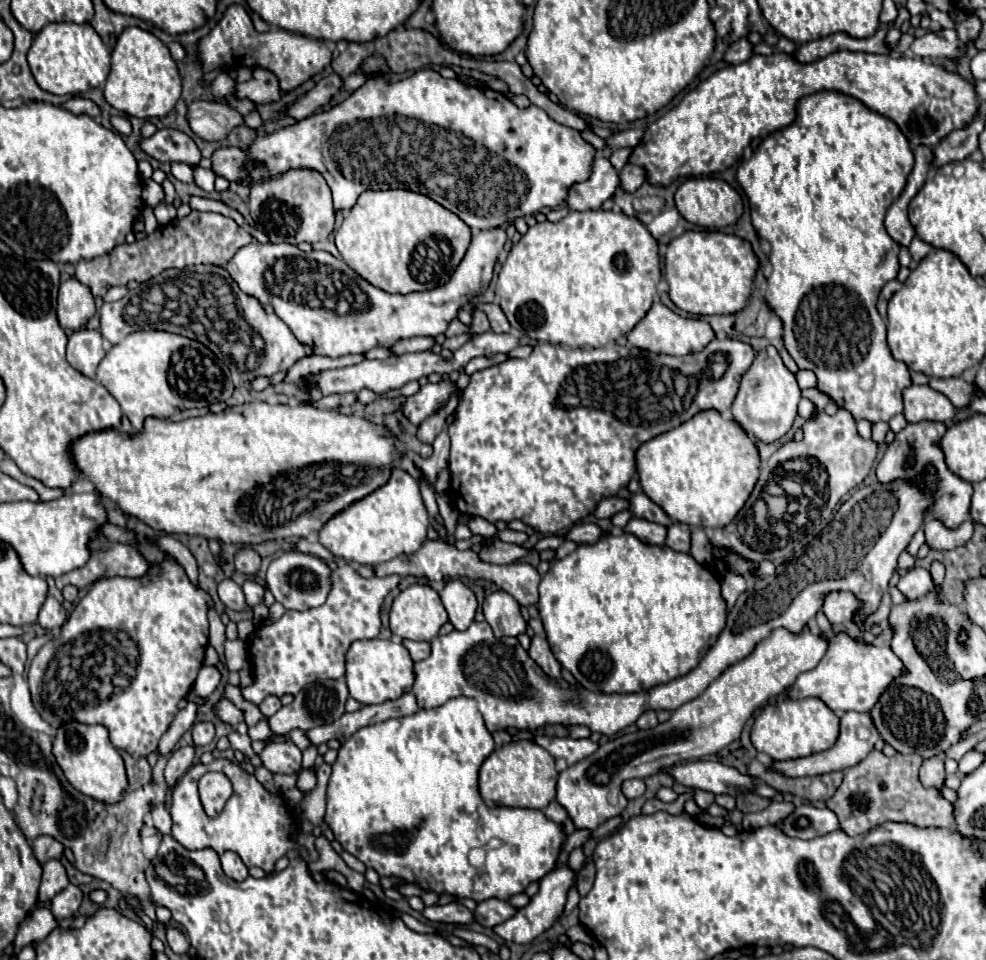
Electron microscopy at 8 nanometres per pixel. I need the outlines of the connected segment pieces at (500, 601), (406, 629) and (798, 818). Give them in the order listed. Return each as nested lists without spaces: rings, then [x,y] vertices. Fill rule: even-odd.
[[[494,591],[484,601],[484,617],[490,623],[494,637],[518,637],[526,633],[526,621],[518,601],[506,591]]]
[[[428,585],[406,587],[392,603],[390,629],[400,639],[432,641],[448,621],[440,595]]]
[[[798,805],[780,825],[780,829],[788,837],[798,839],[812,839],[824,833],[832,833],[838,829],[836,815],[826,807],[812,807],[812,805]]]

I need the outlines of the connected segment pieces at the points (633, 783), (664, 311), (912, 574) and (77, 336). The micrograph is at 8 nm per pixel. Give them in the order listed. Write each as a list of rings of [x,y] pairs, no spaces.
[[[628,779],[624,781],[624,795],[628,799],[636,799],[636,797],[642,797],[644,795],[644,781],[642,779]]]
[[[654,303],[646,317],[628,333],[628,341],[638,347],[646,349],[652,353],[664,353],[664,355],[688,355],[688,353],[698,353],[702,351],[710,341],[714,339],[712,327],[702,321],[702,319],[692,319],[692,317],[682,317],[674,311],[670,311],[662,303]]]
[[[914,567],[910,571],[906,571],[900,581],[898,581],[898,589],[902,591],[902,595],[908,601],[914,601],[918,597],[922,597],[924,593],[928,593],[932,589],[932,577],[926,569],[922,567]]]
[[[80,329],[74,331],[68,337],[68,349],[66,349],[66,361],[86,377],[96,377],[96,367],[104,359],[104,347],[102,347],[102,335],[98,331]]]

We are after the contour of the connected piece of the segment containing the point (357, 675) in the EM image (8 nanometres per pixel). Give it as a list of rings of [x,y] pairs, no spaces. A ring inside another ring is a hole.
[[[370,639],[370,641],[354,641],[346,653],[346,683],[350,695],[362,705],[378,705],[390,699],[398,699],[400,695],[412,691],[414,683],[414,663],[410,659],[408,649],[402,643]]]

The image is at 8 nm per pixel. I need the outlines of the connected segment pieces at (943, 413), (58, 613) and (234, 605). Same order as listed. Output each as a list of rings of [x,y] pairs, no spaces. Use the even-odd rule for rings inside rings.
[[[910,385],[902,393],[904,417],[908,423],[916,421],[944,421],[950,423],[956,415],[950,399],[928,385]]]
[[[46,597],[38,613],[40,627],[44,627],[46,631],[56,631],[64,625],[64,621],[66,621],[66,609],[62,607],[62,603],[58,603],[54,597]]]
[[[224,579],[224,581],[218,585],[218,595],[220,595],[220,601],[222,601],[228,609],[234,609],[234,611],[248,609],[240,585],[236,585],[232,579]]]

